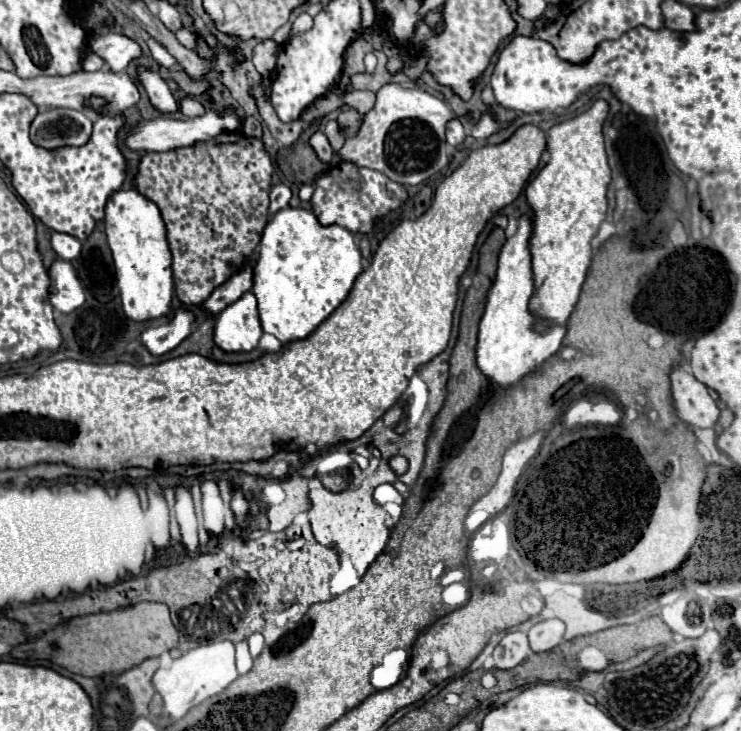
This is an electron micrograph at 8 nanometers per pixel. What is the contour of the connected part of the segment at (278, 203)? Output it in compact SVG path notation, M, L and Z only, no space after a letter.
M282 183L280 185L274 185L272 191L270 191L270 213L276 213L276 211L288 207L290 199L292 199L290 187L286 187Z

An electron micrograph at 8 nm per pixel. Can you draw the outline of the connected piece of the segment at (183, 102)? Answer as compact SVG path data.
M182 97L180 99L180 111L186 115L186 117L196 117L198 115L198 101L190 99L190 97Z

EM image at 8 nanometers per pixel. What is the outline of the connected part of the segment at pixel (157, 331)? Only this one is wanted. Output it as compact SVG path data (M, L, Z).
M178 309L168 325L148 327L146 331L142 331L140 341L152 355L156 355L156 357L164 355L164 353L172 351L174 347L178 347L190 335L192 321L194 321L194 315L190 311Z

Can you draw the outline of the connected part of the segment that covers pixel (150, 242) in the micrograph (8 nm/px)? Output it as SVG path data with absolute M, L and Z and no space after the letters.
M136 189L116 191L106 205L104 217L108 245L114 257L116 283L122 297L122 309L132 321L160 319L170 313L172 305L172 257L166 241L166 229L158 207L144 199Z

